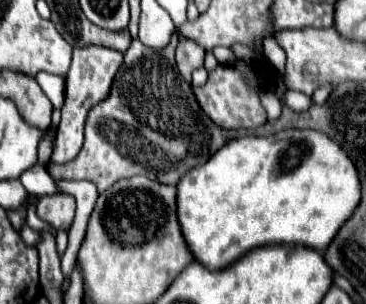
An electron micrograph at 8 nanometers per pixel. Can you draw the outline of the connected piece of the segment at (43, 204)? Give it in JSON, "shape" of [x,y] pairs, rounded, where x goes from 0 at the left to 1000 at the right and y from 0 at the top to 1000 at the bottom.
{"shape":[[[150,635],[150,641],[117,641],[101,661],[101,714],[145,740],[150,753],[189,753],[199,734],[205,707],[205,655],[178,635]]]}

